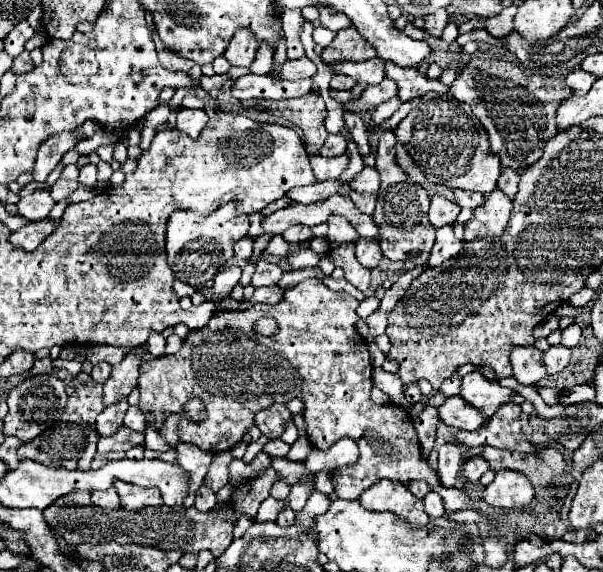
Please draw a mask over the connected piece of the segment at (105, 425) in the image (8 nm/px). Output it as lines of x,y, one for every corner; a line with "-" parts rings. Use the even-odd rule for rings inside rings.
126,399
116,401
114,405
108,405
108,407
96,417
96,429
98,429
98,435
100,435
100,437
106,437
106,435
116,433
116,429
122,425
122,419
124,419
126,409
128,409

